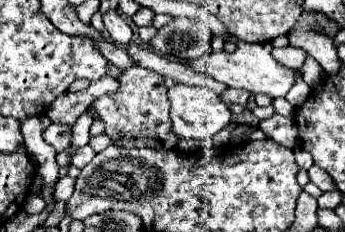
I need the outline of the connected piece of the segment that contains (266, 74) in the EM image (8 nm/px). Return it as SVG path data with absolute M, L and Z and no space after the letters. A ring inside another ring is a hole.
M239 42L239 48L235 52L207 52L205 56L197 58L197 60L189 60L185 62L185 66L189 66L191 70L195 72L201 72L201 74L207 74L209 78L217 80L217 82L223 82L231 88L245 88L253 94L257 92L265 92L269 94L271 98L279 98L279 96L285 96L291 88L291 84L295 82L295 70L289 70L281 64L277 64L271 56L271 50L273 46L269 42L265 44L247 44L247 42Z

